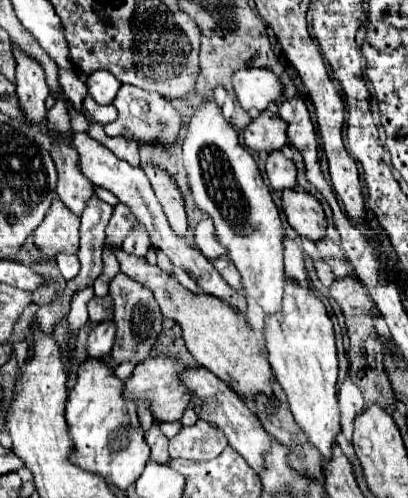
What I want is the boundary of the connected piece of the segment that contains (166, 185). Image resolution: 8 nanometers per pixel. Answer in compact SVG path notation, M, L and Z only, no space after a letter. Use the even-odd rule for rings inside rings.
M143 165L143 171L147 173L151 185L153 185L153 191L159 199L159 203L163 205L165 209L165 215L173 227L175 233L185 233L187 231L187 215L185 215L185 209L183 209L183 199L181 199L181 193L175 185L175 181L169 179L169 175L161 169L157 169L155 165Z

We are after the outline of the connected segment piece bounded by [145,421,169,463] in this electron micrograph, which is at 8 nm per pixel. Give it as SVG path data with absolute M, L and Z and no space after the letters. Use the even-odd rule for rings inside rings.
M155 421L153 427L151 427L151 431L145 435L145 441L147 441L147 445L151 447L151 459L153 459L155 463L167 463L167 461L169 461L167 437L163 437L163 435L159 433L159 427L157 427L157 425L159 425L159 423Z

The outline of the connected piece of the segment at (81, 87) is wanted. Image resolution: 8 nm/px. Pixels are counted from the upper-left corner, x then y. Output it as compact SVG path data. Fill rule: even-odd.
M59 71L59 83L61 83L69 103L75 107L77 113L81 113L81 103L83 103L85 95L87 95L85 83L73 71Z

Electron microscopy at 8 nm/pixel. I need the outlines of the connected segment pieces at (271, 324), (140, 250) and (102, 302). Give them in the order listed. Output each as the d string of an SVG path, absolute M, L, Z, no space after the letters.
M287 281L283 309L265 323L265 347L273 373L283 387L291 413L301 427L309 445L315 447L323 461L331 461L331 451L341 433L341 409L337 403L337 349L333 323L321 299L311 291Z
M139 225L137 229L133 229L133 231L127 235L127 239L123 241L123 247L121 247L121 249L127 249L127 253L131 253L131 255L135 255L135 257L145 257L147 251L149 251L149 247L151 247L149 235L147 235L145 227Z
M109 295L103 297L103 299L93 297L87 307L89 307L89 321L93 321L93 323L107 321L107 319L113 317L113 301L111 301Z

